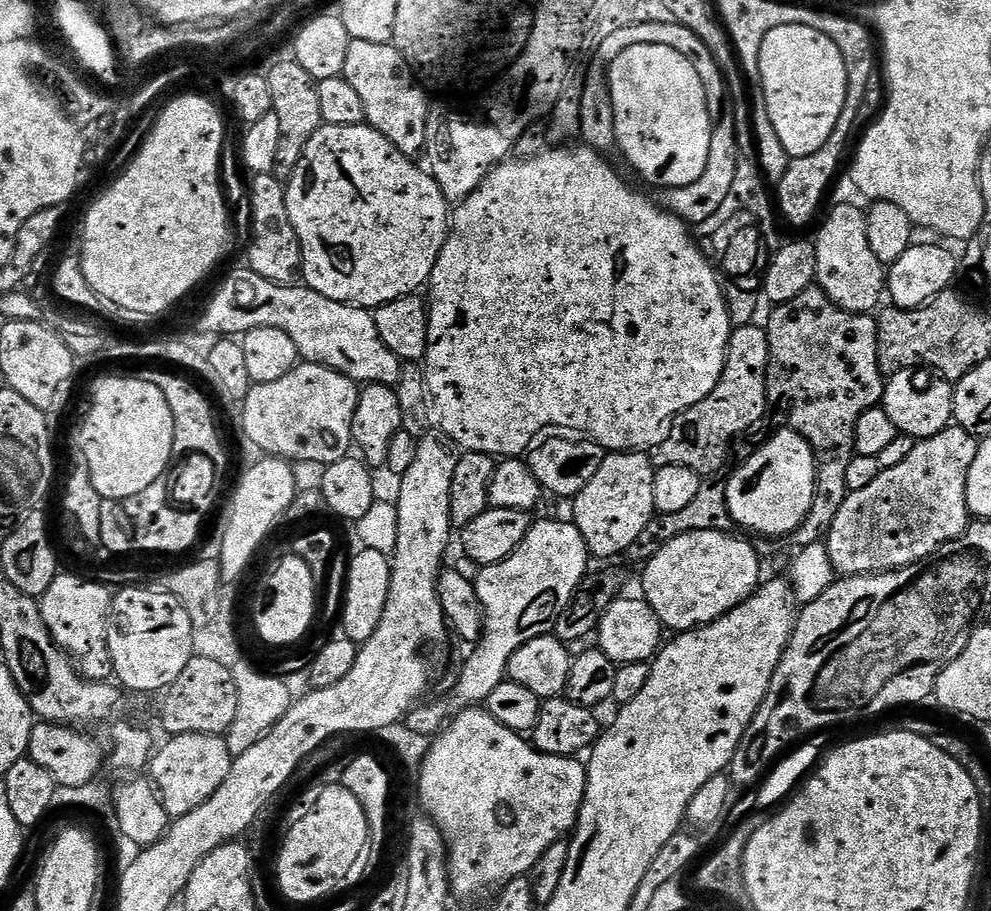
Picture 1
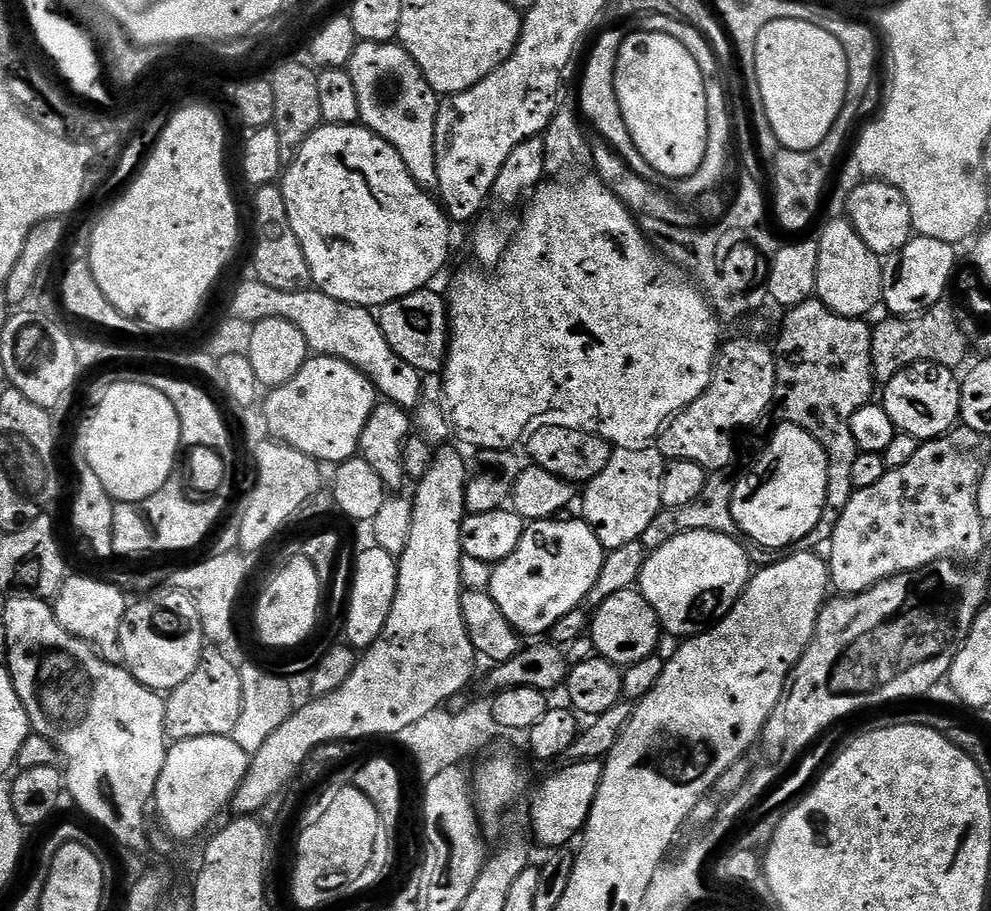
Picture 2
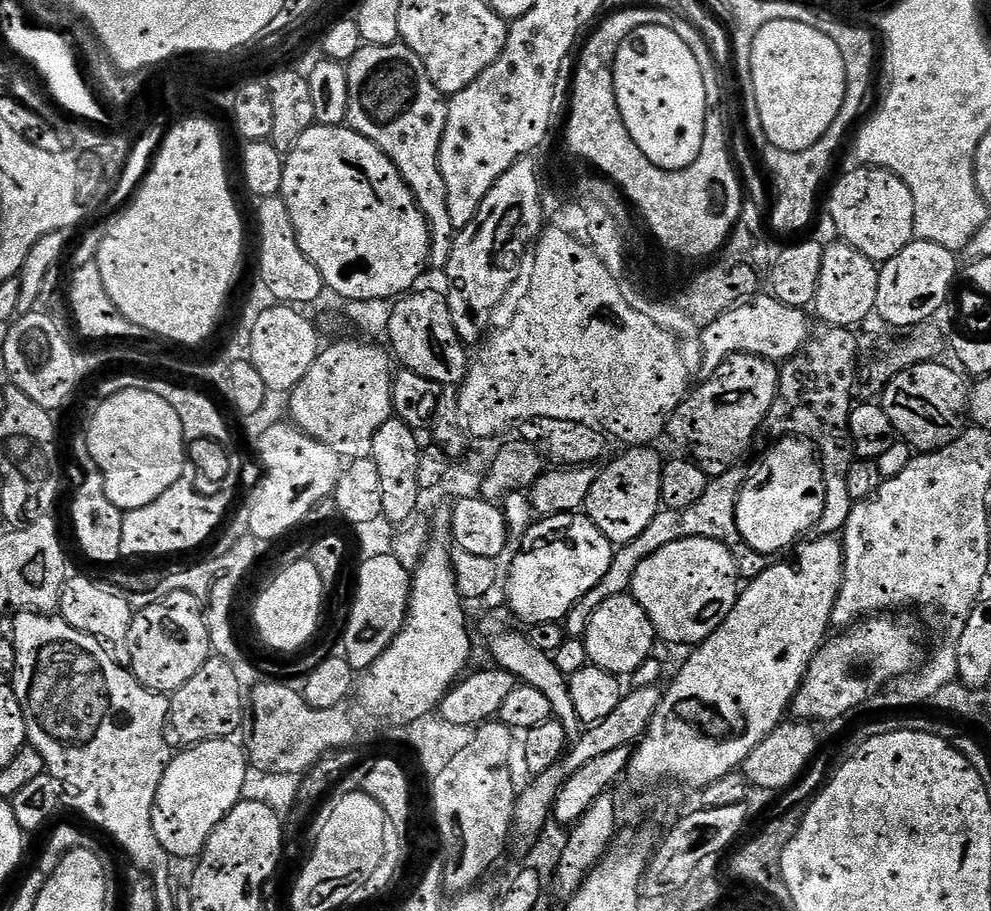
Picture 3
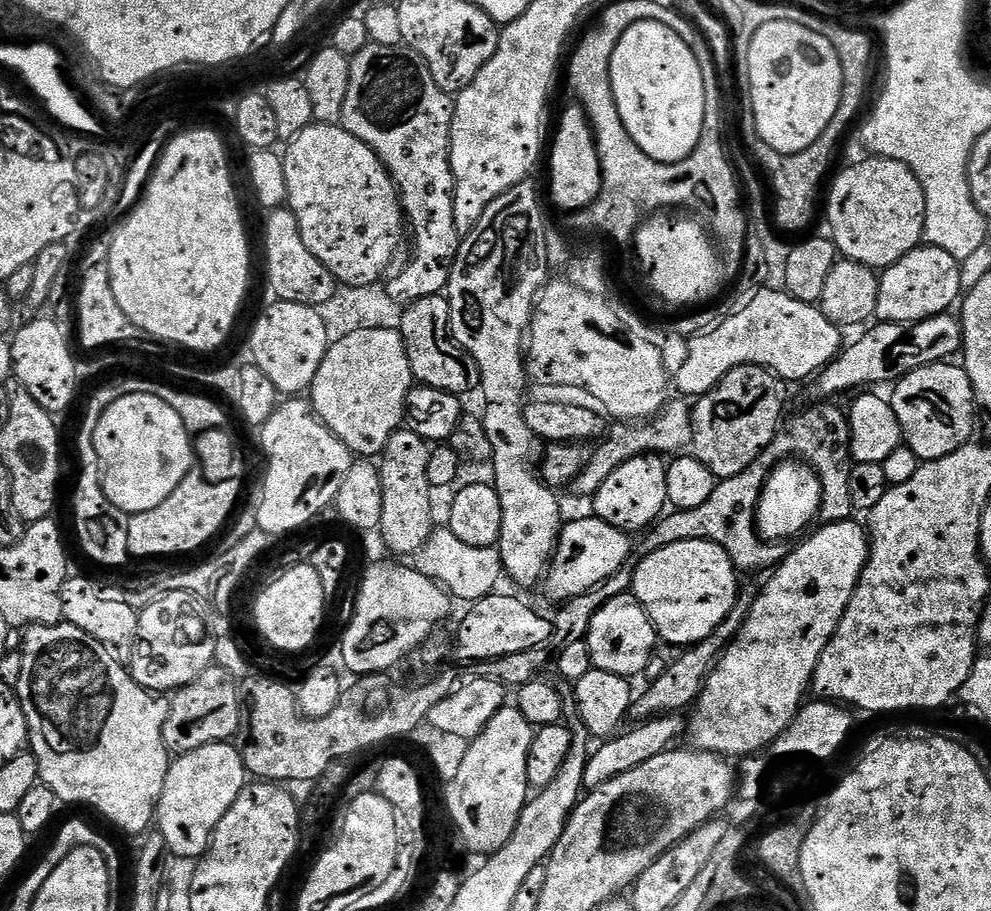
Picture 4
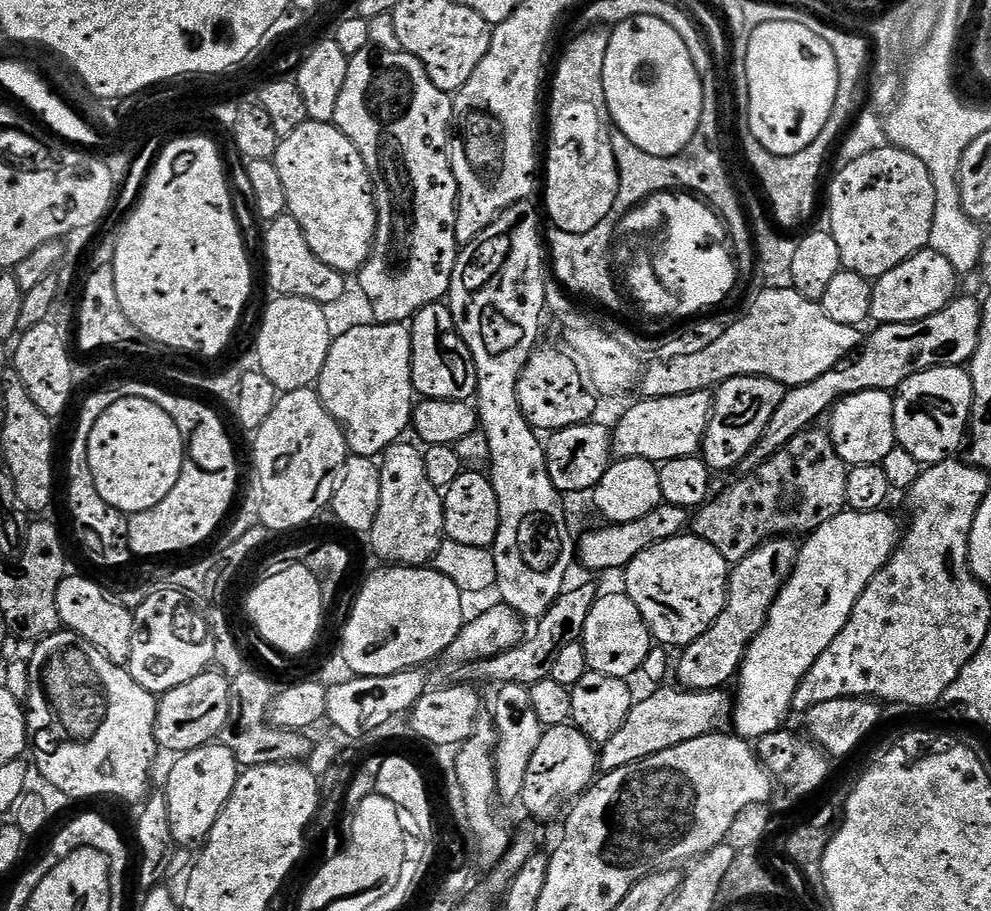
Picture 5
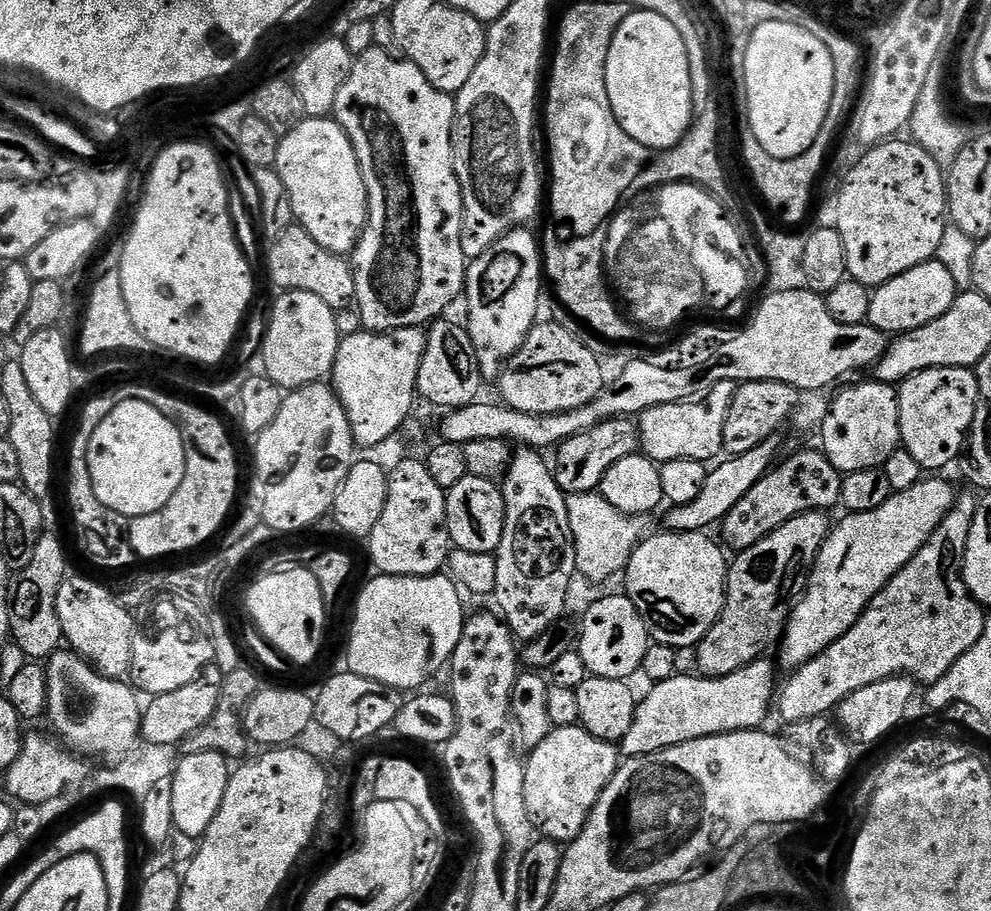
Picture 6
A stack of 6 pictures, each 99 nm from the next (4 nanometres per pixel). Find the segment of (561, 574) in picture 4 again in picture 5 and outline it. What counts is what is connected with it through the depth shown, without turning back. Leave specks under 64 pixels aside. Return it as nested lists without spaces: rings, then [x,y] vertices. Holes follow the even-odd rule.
[[[662,502],[653,512],[645,514],[643,518],[638,518],[634,522],[603,526],[604,528],[596,528],[593,532],[586,533],[584,537],[579,537],[579,563],[592,574],[599,574],[614,568],[625,569],[631,560],[638,558],[638,554],[642,554],[642,550],[681,535],[689,524],[689,509]]]

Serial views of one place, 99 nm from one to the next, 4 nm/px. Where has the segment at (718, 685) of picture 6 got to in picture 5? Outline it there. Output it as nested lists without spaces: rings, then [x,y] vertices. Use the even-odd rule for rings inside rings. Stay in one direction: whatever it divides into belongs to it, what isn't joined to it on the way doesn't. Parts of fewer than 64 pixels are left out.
[[[679,686],[668,687],[657,687],[649,696],[641,700],[639,697],[633,703],[630,714],[626,714],[626,722],[622,722],[622,730],[618,730],[618,734],[599,749],[598,768],[601,773],[613,772],[654,754],[662,754],[662,750],[682,746],[682,742],[702,738],[717,731],[719,724],[716,723],[729,715],[730,696],[729,693],[727,696],[727,691],[690,692]]]

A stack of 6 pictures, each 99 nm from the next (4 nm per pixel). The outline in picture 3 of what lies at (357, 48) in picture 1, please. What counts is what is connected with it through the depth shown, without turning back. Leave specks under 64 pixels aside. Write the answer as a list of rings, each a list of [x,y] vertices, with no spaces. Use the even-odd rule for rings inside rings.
[[[403,42],[390,46],[362,46],[354,58],[347,61],[348,81],[350,82],[350,106],[348,107],[347,127],[358,134],[370,138],[374,146],[378,146],[394,162],[398,174],[410,186],[422,214],[428,219],[428,229],[432,235],[431,267],[447,269],[454,229],[450,222],[450,206],[446,202],[446,182],[440,169],[440,147],[446,130],[448,117],[448,100],[444,93],[430,82],[430,74],[426,74],[426,66],[422,66],[422,58],[414,54]]]

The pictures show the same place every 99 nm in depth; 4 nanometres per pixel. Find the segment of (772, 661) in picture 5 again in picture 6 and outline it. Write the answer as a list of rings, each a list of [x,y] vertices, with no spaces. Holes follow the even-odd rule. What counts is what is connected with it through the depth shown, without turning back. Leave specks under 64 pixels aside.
[[[921,478],[917,484],[910,486],[905,492],[893,492],[890,499],[882,502],[878,510],[869,512],[854,512],[845,515],[845,520],[840,520],[831,525],[828,537],[816,556],[816,562],[810,569],[810,575],[806,580],[806,587],[803,589],[804,597],[791,605],[788,613],[788,623],[784,625],[784,635],[778,645],[780,651],[780,664],[787,670],[800,668],[806,662],[810,662],[818,654],[822,654],[868,608],[876,595],[918,554],[924,543],[934,534],[934,530],[942,522],[945,514],[951,510],[958,499],[958,492],[955,492],[944,480],[928,480]]]

